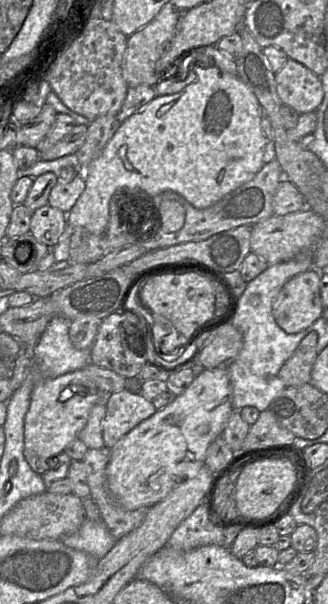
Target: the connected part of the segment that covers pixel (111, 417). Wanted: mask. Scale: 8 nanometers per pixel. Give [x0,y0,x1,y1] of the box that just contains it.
[103,389,157,448]

